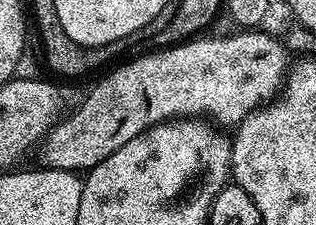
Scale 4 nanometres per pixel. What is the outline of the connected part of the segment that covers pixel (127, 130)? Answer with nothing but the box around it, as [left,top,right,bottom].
[40,30,291,173]

